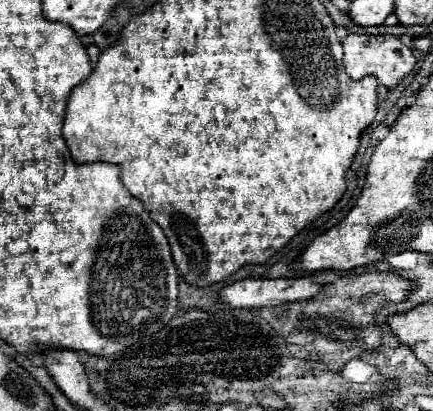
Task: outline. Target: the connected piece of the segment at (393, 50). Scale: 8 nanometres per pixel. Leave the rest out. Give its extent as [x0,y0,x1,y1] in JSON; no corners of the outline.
[343,35,417,89]

